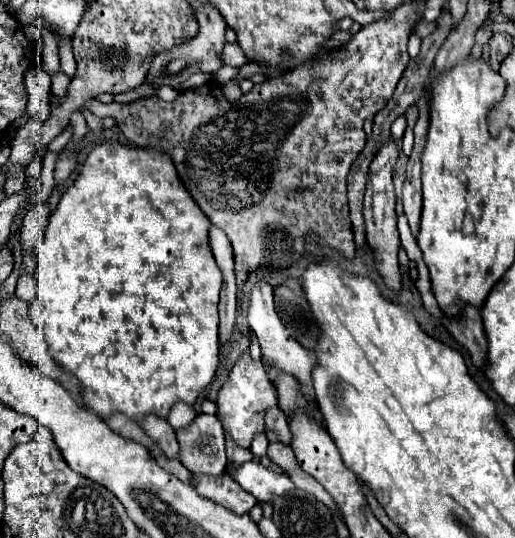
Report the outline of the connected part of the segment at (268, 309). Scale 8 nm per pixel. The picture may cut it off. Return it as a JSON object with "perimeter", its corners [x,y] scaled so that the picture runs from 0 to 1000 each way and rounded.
{"perimeter":[[[499,522],[491,530],[487,541],[487,559],[483,559],[483,574],[480,574],[480,597],[487,604],[487,612],[495,615],[503,638],[507,638],[507,652],[511,652],[511,675],[518,682],[518,693],[526,701],[530,690],[553,690],[565,693],[569,701],[577,701],[584,727],[600,738],[600,745],[612,749],[608,738],[608,716],[604,716],[604,686],[612,678],[612,660],[608,652],[588,649],[573,630],[565,630],[565,623],[557,619],[557,612],[550,608],[550,600],[542,597],[534,571],[530,571],[530,533],[515,522]]]}

